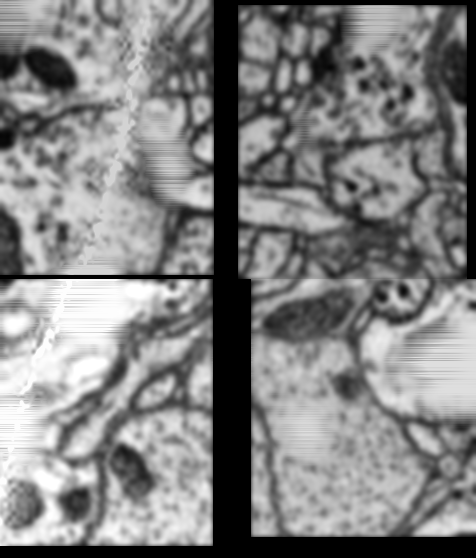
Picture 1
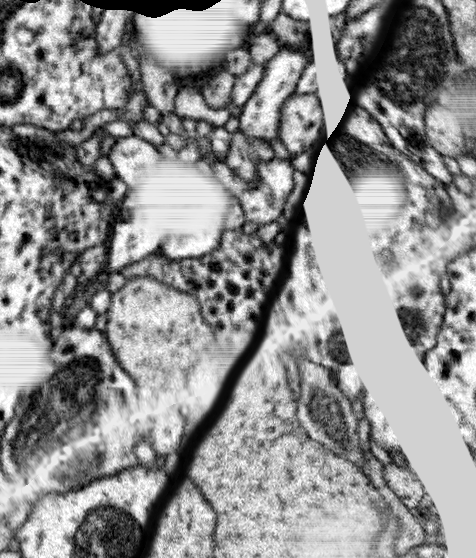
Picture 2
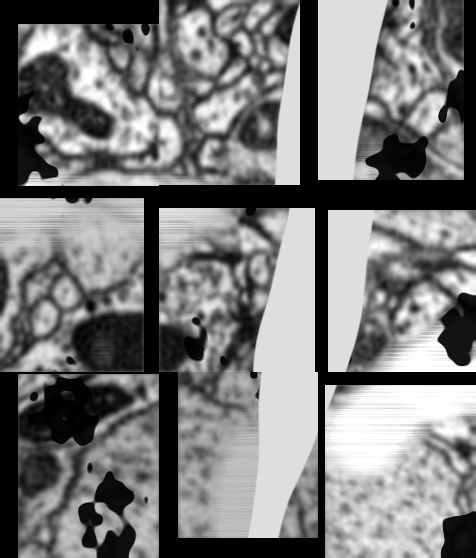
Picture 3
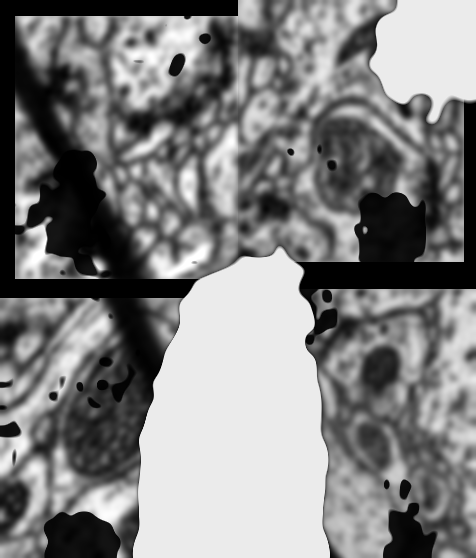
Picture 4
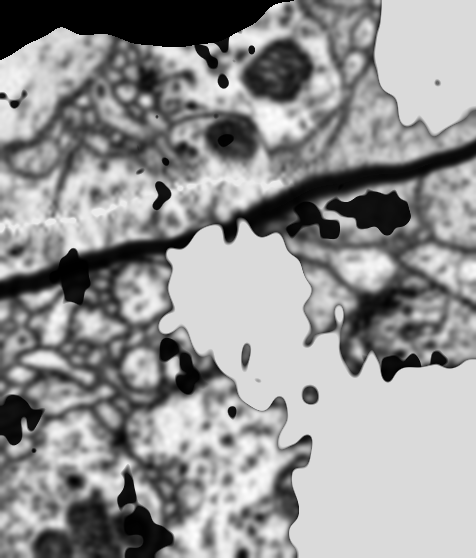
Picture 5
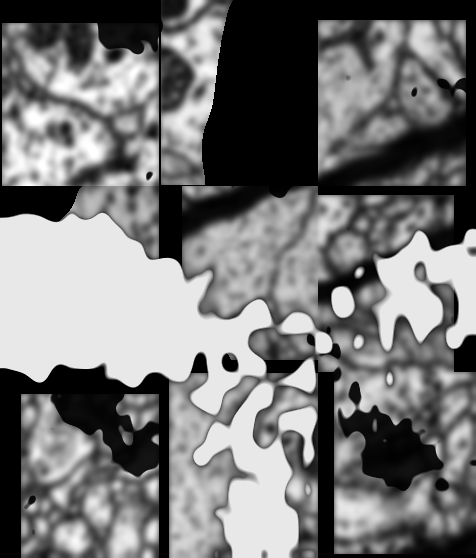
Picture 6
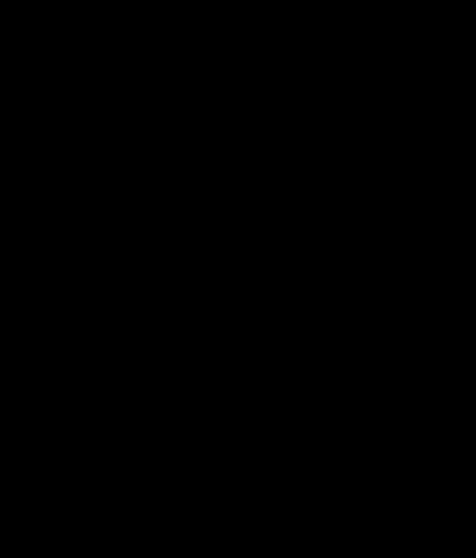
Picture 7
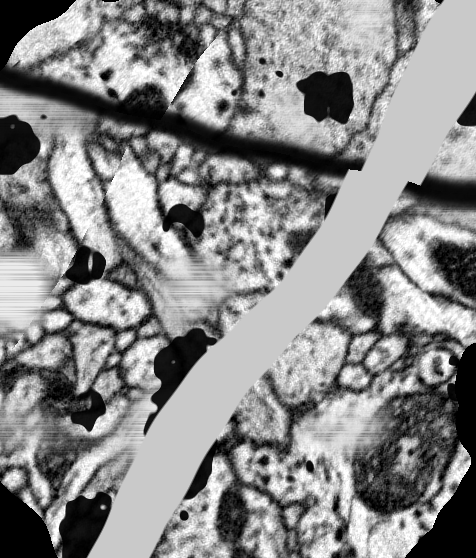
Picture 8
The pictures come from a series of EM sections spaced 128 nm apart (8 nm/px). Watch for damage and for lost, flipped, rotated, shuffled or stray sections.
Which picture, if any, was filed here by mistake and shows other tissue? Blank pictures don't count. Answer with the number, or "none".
none

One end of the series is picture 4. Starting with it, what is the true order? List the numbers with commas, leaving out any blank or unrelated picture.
4, 2, 5, 6, 1, 8, 3

